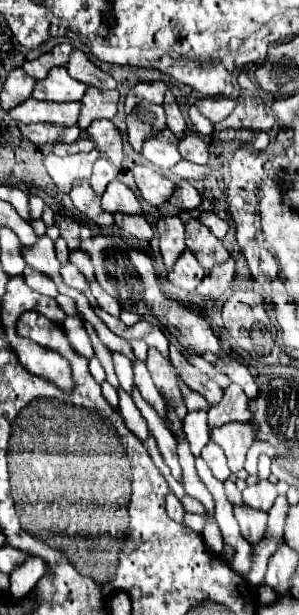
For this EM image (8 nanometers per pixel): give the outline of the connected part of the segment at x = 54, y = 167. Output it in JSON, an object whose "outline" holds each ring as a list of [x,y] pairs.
{"outline":[[[93,149],[91,153],[77,153],[67,157],[57,157],[51,153],[43,159],[43,165],[51,175],[51,179],[55,181],[57,189],[63,193],[69,193],[73,181],[91,177],[91,167],[97,161],[97,157],[99,157],[97,149]]]}

